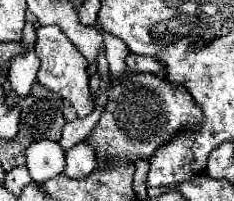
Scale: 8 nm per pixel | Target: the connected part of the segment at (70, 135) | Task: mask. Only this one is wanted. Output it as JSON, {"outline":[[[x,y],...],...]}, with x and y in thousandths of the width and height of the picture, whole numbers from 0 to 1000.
{"outline":[[[406,517],[406,547],[397,547],[380,577],[278,617],[269,677],[261,677],[261,697],[252,697],[261,736],[269,736],[269,746],[295,746],[303,726],[355,706],[355,697],[380,677],[380,657],[397,647],[397,627],[406,627],[406,607],[423,597],[432,557],[440,557],[440,517]]]}

